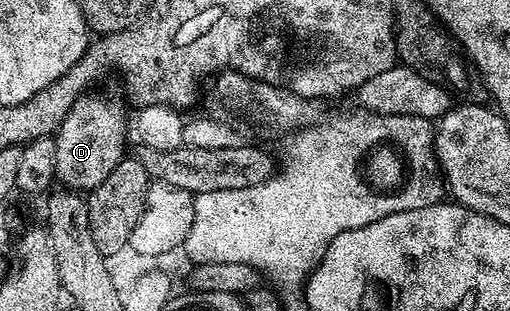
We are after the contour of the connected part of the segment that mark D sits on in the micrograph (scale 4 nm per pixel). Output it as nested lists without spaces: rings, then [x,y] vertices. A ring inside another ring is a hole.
[[[86,92],[67,112],[56,132],[55,168],[56,177],[65,181],[66,187],[77,192],[88,192],[95,189],[117,165],[127,157],[125,150],[125,133],[130,133],[131,122],[125,119],[125,106],[109,94]]]

